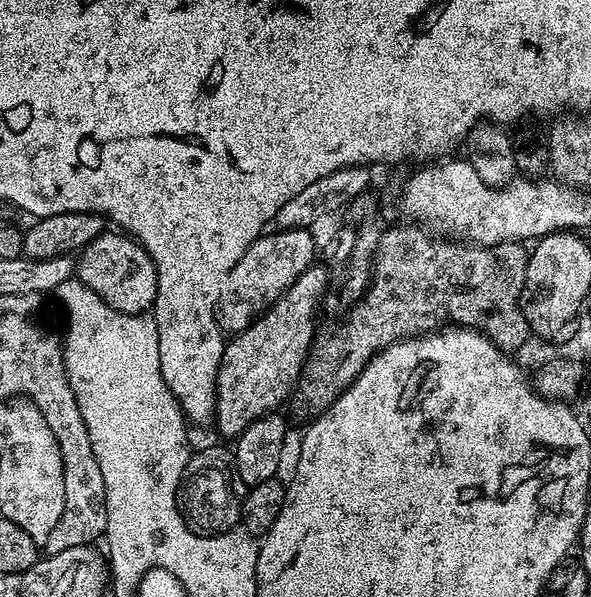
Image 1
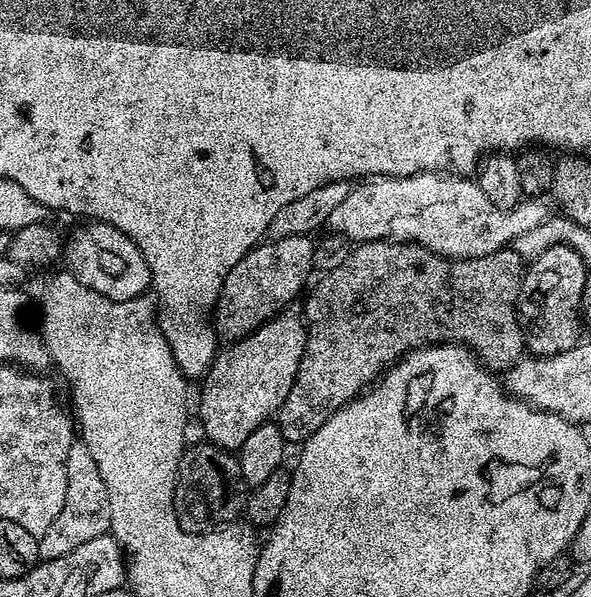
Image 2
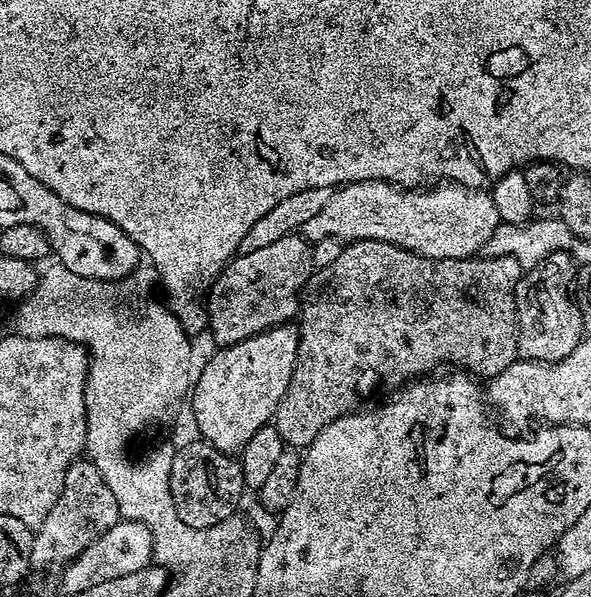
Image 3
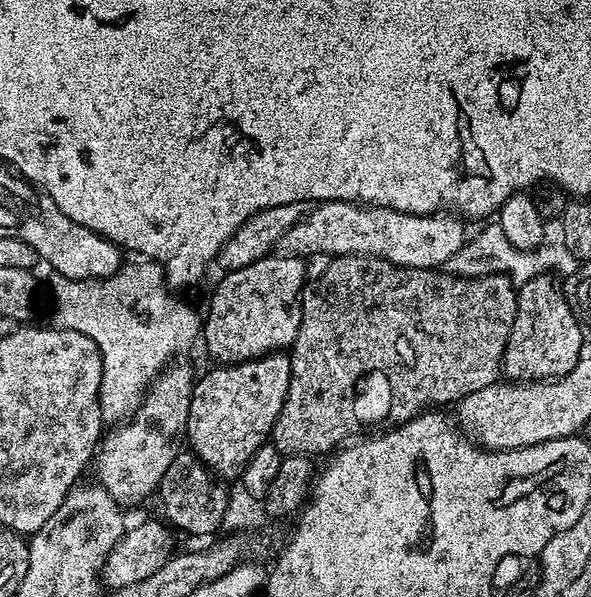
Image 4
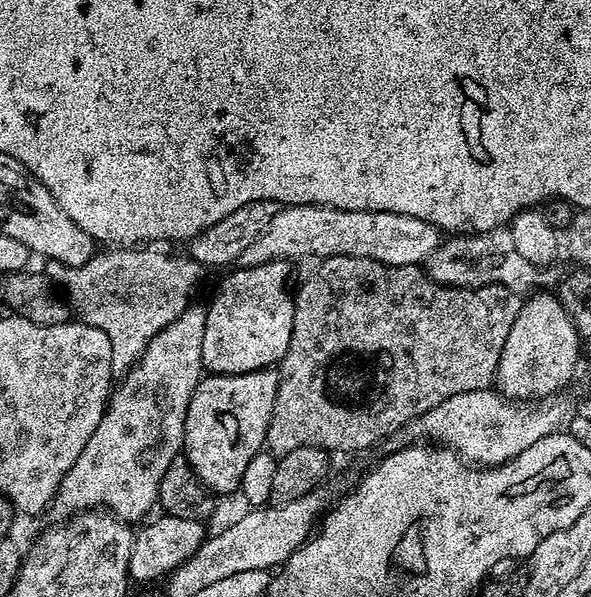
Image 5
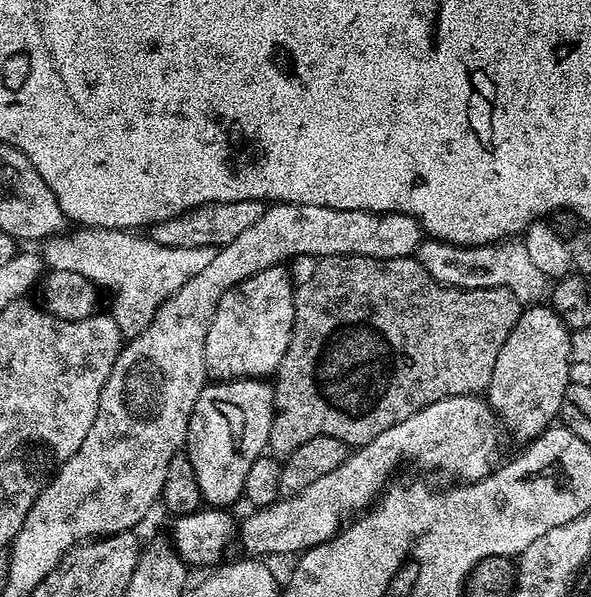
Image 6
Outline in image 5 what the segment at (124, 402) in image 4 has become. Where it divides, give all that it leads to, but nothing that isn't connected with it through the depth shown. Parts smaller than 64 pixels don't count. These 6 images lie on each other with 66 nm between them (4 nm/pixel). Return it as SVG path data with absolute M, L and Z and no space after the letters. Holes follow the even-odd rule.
M112 246L97 251L87 264L69 267L58 260L48 260L46 264L47 271L66 293L75 315L110 338L112 371L116 374L133 368L150 341L183 314L193 299L192 287L200 280L199 261L187 255L155 252L152 248L155 247Z

